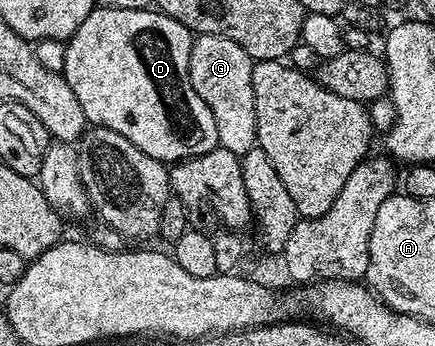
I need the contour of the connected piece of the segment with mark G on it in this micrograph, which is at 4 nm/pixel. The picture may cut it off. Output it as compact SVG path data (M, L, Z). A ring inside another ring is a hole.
M197 35L191 49L189 76L191 89L203 97L211 117L215 117L215 129L219 129L219 146L236 155L245 155L257 146L257 122L255 121L255 89L251 89L251 73L255 60L235 41L222 35Z

